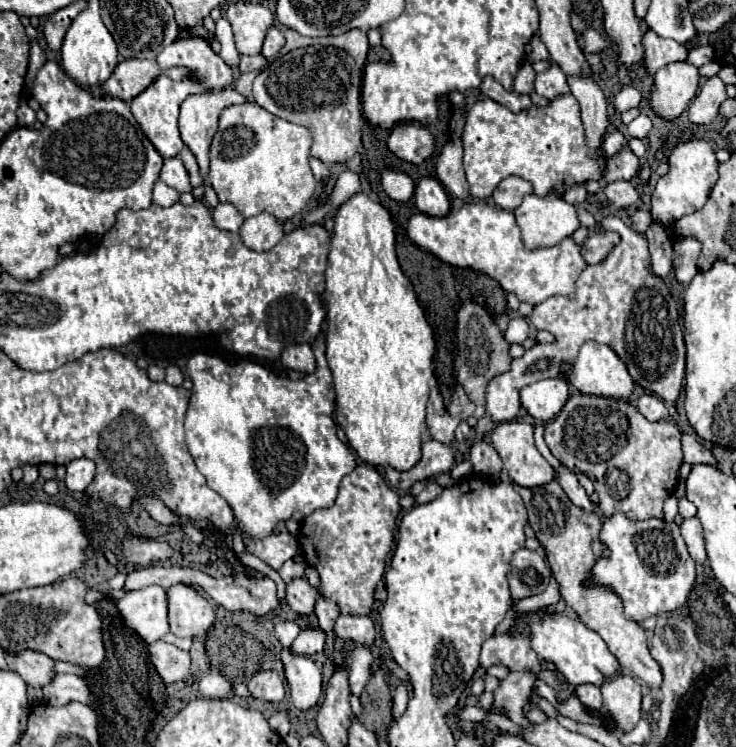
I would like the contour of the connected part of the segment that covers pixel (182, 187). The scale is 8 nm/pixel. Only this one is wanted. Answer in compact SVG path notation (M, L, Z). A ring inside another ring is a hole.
M178 157L164 159L164 167L160 171L160 181L178 189L180 193L190 193L192 191L190 181L188 181L188 173L186 173L186 169L184 169L184 165Z

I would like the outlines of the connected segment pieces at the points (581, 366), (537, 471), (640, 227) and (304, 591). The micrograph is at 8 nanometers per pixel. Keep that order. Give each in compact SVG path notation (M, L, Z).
M586 341L580 347L572 365L570 383L580 393L618 399L626 399L634 389L634 381L626 365L622 365L608 345L596 341Z
M508 421L508 423L500 423L494 427L490 441L492 447L498 451L500 459L502 459L502 469L510 475L510 479L520 485L520 487L538 487L538 485L546 485L554 479L554 469L552 465L540 455L540 451L534 445L534 433L532 433L532 425L526 421Z
M646 207L636 209L634 213L630 213L630 219L632 219L632 229L638 231L638 233L644 233L648 229L648 225L652 223L652 215Z
M292 579L290 583L286 583L286 601L292 607L292 611L300 615L310 615L314 613L316 591L306 579Z

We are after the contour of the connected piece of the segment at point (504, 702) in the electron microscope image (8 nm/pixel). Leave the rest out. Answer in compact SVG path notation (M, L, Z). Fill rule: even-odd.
M510 673L494 691L492 709L522 727L531 725L532 722L524 717L524 705L528 703L528 697L532 693L534 679L536 677L532 673Z

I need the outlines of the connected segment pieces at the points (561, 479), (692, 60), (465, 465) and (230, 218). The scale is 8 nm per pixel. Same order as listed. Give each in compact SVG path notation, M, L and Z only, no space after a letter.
M558 465L556 467L556 479L562 485L564 493L570 497L570 501L574 501L574 505L578 505L582 509L590 509L590 511L594 509L590 497L586 495L584 487L578 483L578 477L574 475L572 469L568 469L566 465Z
M704 45L704 47L696 47L688 53L686 57L686 63L694 65L694 67L700 67L704 63L710 63L712 61L712 55L714 55L714 49L710 45Z
M462 461L453 466L450 471L450 475L455 480L463 479L464 477L468 477L473 473L473 467L468 461Z
M220 203L216 209L212 209L212 219L218 229L230 233L236 233L244 221L244 217L234 209L234 205L226 205L226 203Z

